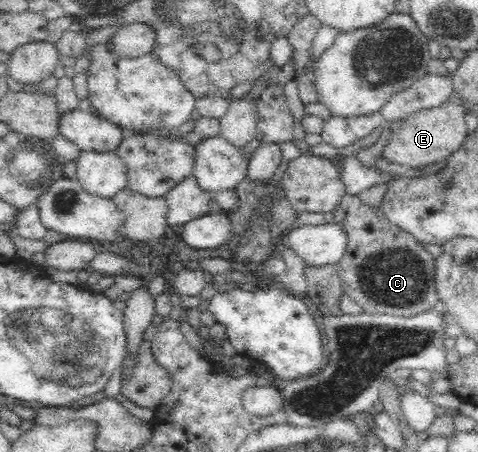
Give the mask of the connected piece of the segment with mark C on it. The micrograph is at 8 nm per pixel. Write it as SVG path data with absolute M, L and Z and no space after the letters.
M344 194L332 211L333 220L348 236L347 250L342 259L335 263L342 289L353 302L369 315L390 314L400 317L412 317L439 307L436 287L434 257L421 246L421 243L408 232L391 224L377 207L369 206L359 199L359 195Z

